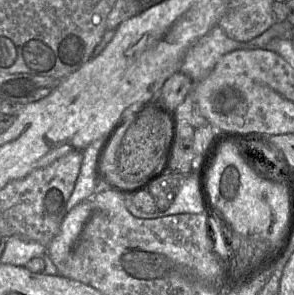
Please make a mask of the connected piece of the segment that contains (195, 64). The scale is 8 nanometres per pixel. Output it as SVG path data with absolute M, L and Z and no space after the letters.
M216 26L187 49L180 71L197 83L211 72L224 55L241 49L246 49L242 48L241 42L231 39Z

